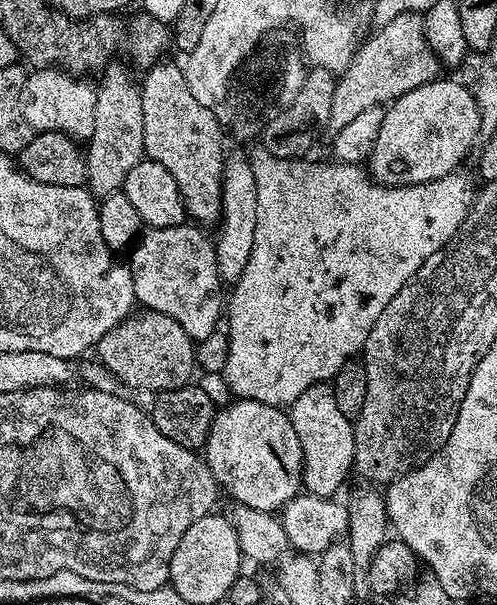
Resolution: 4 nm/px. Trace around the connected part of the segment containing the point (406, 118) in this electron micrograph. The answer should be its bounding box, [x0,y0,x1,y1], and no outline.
[368,77,480,185]

